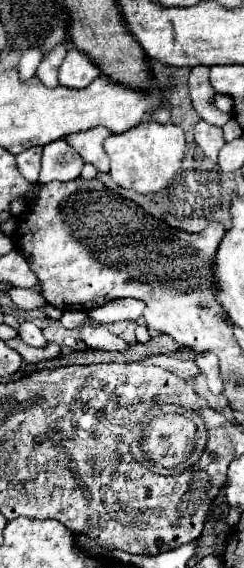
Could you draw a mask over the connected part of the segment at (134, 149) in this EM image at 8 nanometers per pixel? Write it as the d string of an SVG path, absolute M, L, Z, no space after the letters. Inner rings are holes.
M147 121L131 133L111 135L105 141L105 151L111 159L109 175L117 181L123 189L133 189L137 193L155 193L169 185L173 175L181 167L183 151L185 151L185 133L181 127L175 125L161 125L155 121Z

